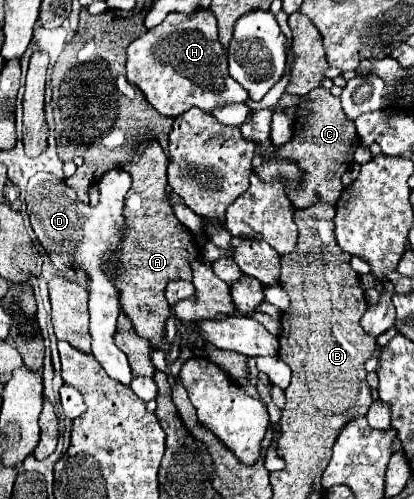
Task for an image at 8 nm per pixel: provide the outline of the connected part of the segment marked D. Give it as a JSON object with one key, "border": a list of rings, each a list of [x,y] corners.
{"border":[[[110,170],[97,183],[100,198],[96,206],[80,202],[76,190],[70,188],[64,180],[46,180],[38,184],[28,184],[26,206],[30,224],[36,232],[36,238],[50,256],[50,264],[64,272],[64,268],[74,268],[86,272],[90,278],[90,334],[92,334],[92,354],[106,370],[106,374],[122,384],[130,384],[132,372],[128,366],[126,354],[114,344],[116,318],[120,314],[120,292],[116,288],[116,270],[118,252],[124,238],[124,196],[130,190],[130,175],[124,170]]]}

